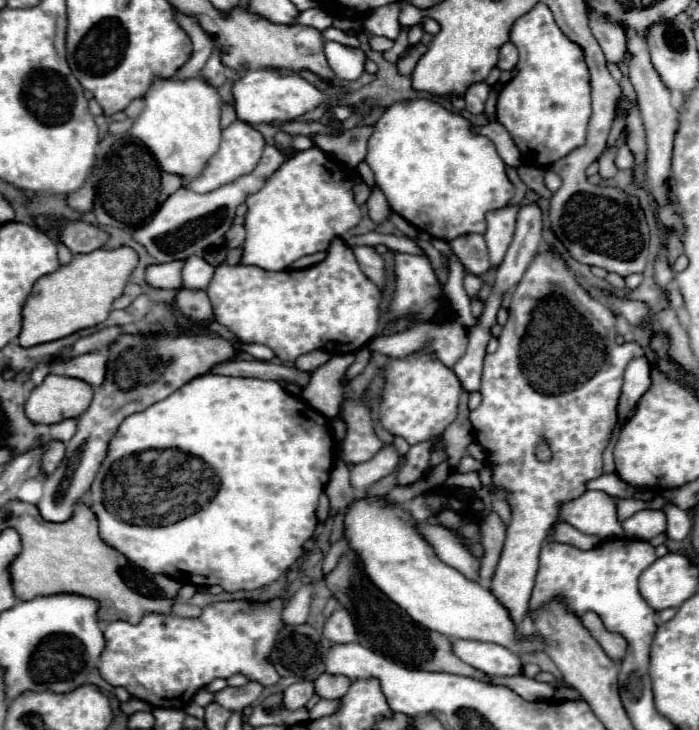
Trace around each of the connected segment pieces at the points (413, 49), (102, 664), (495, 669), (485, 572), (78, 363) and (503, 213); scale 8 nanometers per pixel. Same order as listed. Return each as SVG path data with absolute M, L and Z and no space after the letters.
M416 44L416 46L410 46L408 48L408 52L404 54L404 56L400 56L400 60L398 60L398 72L402 74L402 76L410 76L412 74L412 70L414 70L414 66L416 66L416 62L420 60L420 56L426 52L426 46L422 46L422 44Z
M282 598L266 604L246 600L216 602L202 610L200 618L180 618L176 614L146 614L138 624L124 620L110 622L104 628L106 648L98 660L100 676L110 686L122 686L130 696L160 708L186 708L194 694L214 678L244 674L264 686L280 680L268 662L276 632L282 628Z
M458 638L452 640L452 652L466 664L490 676L514 676L522 672L518 656L500 644Z
M490 514L488 518L484 518L484 520L480 522L480 530L482 530L482 546L484 546L480 578L482 578L484 582L488 582L488 580L492 578L492 574L494 574L496 562L498 562L500 552L502 552L506 526L500 522L498 514Z
M82 354L68 362L64 362L62 372L64 376L78 378L88 382L90 386L100 386L106 380L108 370L108 356L106 354Z
M528 191L520 204L504 206L504 208L498 208L498 210L492 210L492 212L486 214L488 230L486 230L484 238L486 238L486 244L488 244L492 266L500 266L500 262L502 262L510 242L512 242L512 236L514 236L514 230L516 230L518 210L522 206L538 200L538 198L539 196L534 191Z

